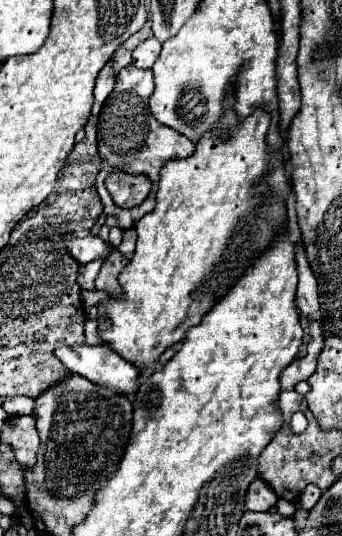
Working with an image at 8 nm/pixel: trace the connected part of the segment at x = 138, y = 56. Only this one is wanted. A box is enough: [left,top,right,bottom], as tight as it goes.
[132,37,160,69]

